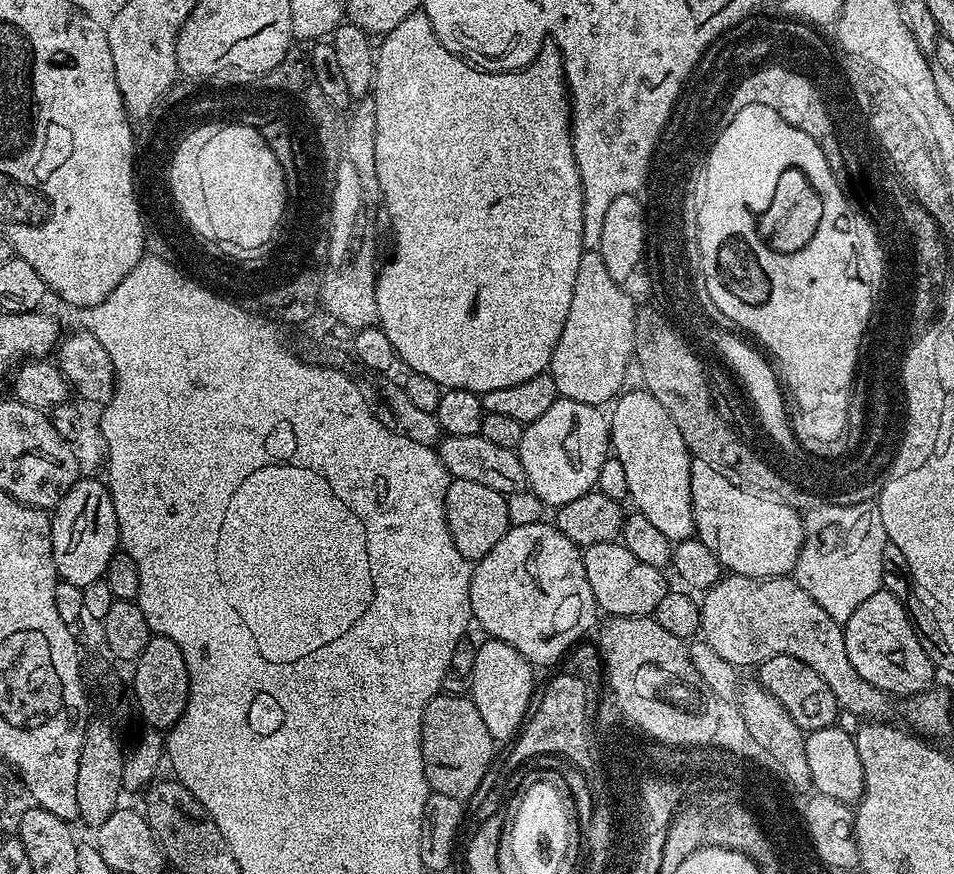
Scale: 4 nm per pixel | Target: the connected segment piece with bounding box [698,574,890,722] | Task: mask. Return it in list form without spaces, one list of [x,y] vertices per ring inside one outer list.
[[[735,574],[725,575],[713,588],[703,593],[699,601],[700,627],[698,629],[702,640],[712,650],[724,658],[726,662],[732,663],[737,670],[744,670],[751,666],[758,666],[766,658],[771,656],[789,656],[798,658],[798,662],[806,662],[826,686],[830,686],[830,694],[834,694],[837,705],[841,709],[856,714],[868,722],[876,722],[888,712],[888,701],[890,696],[881,689],[876,689],[860,678],[854,667],[851,666],[844,645],[844,634],[841,621],[830,618],[802,586],[796,584],[795,579],[788,576],[769,576],[767,578],[754,578],[753,576],[737,576]]]

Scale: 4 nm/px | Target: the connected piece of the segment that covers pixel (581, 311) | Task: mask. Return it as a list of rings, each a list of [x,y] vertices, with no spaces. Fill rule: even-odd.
[[[599,251],[584,252],[578,262],[578,274],[574,274],[574,294],[570,298],[570,314],[566,314],[566,326],[562,326],[562,338],[554,346],[552,361],[547,371],[554,378],[557,393],[565,400],[586,402],[597,406],[615,401],[625,387],[628,364],[633,363],[636,350],[636,312],[628,304],[628,296],[617,287],[620,281],[610,278],[606,262],[602,262]]]

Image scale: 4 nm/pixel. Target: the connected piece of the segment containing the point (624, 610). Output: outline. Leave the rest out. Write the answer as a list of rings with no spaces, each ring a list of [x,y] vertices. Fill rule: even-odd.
[[[623,543],[595,544],[583,549],[584,565],[586,566],[586,579],[590,582],[590,590],[594,590],[597,609],[608,616],[652,616],[656,611],[658,602],[666,598],[670,591],[670,584],[664,581],[665,573],[654,566],[646,566],[646,562],[638,562],[630,550],[624,548]]]

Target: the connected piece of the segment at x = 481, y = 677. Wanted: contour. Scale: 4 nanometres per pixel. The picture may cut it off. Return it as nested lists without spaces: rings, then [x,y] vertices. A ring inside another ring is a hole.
[[[491,638],[485,639],[485,641],[485,644],[481,643],[476,650],[474,670],[470,677],[470,683],[472,683],[470,699],[474,702],[474,706],[478,706],[478,714],[482,714],[482,722],[486,722],[486,730],[490,730],[493,741],[511,742],[516,739],[534,704],[534,692],[532,696],[532,672],[534,672],[534,668],[525,656],[518,654],[518,650],[514,650],[514,646]]]

